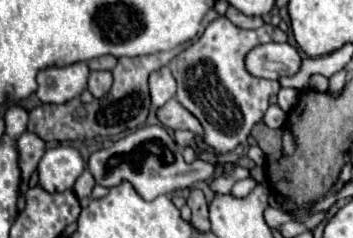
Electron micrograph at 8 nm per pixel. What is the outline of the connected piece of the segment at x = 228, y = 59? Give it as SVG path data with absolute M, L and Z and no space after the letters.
M220 16L206 26L204 34L190 44L190 48L170 62L172 76L178 82L176 100L200 120L204 128L202 142L220 154L228 154L246 142L252 126L264 118L270 96L280 90L276 80L254 78L242 64L242 56L246 56L254 44L266 42L286 42L286 34L272 24L264 24L256 30L242 30Z

